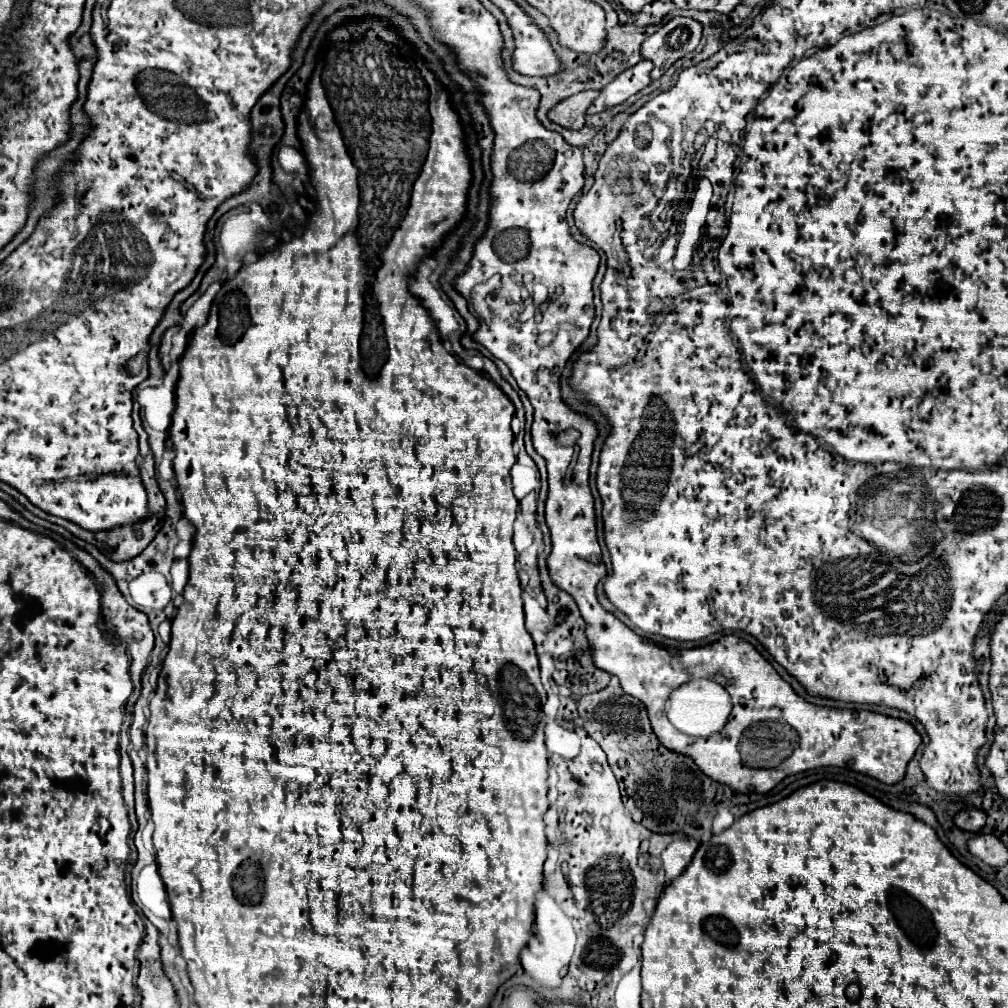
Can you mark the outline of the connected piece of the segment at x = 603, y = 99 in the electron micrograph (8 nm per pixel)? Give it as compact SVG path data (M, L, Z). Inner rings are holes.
M640 60L636 66L620 72L608 86L604 86L598 94L598 98L590 104L586 114L596 114L606 108L612 108L616 104L622 104L626 98L634 96L642 88L650 84L650 70L654 68L652 62Z

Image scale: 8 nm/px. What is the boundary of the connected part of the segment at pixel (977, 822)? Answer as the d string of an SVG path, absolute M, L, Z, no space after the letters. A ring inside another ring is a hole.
M970 808L970 810L960 810L954 816L954 824L960 830L968 830L968 832L980 832L982 826L986 824L986 814L982 810Z

